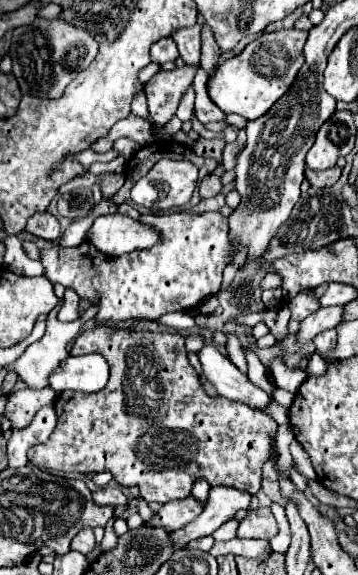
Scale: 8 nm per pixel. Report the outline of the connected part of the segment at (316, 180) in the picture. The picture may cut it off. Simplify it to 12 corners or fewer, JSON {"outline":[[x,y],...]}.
{"outline":[[341,169],[305,171],[313,187],[333,187],[341,177]]}

